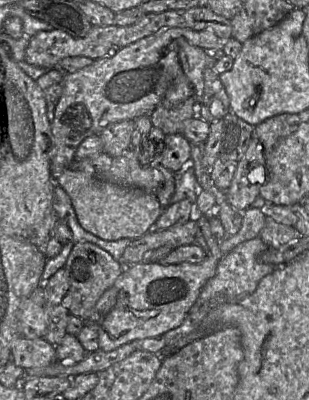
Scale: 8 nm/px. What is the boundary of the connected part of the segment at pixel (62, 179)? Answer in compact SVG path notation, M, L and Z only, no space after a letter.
M169 27L122 47L110 55L96 59L84 68L66 72L64 76L61 95L51 121L54 145L50 171L54 182L68 194L80 226L103 240L140 238L153 229L164 208L160 205L155 193L118 185L102 179L91 171L72 168L76 161L77 147L86 137L99 134L108 124L127 119L135 120L141 115L149 115L160 104L169 85L180 72L183 72L178 50L181 38L192 45L201 47L207 53L217 48L221 41L212 30L196 31L189 28Z

